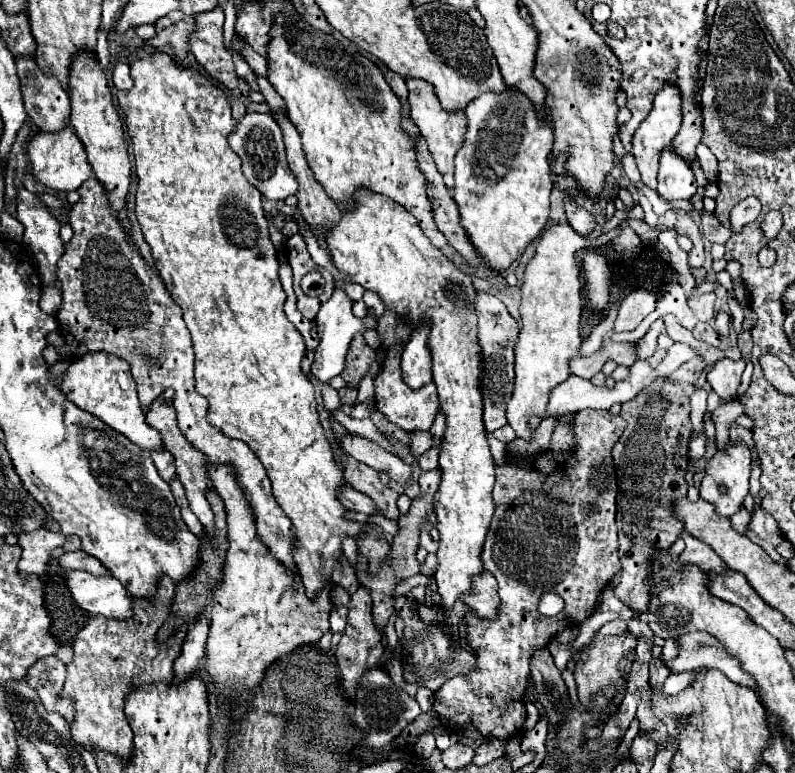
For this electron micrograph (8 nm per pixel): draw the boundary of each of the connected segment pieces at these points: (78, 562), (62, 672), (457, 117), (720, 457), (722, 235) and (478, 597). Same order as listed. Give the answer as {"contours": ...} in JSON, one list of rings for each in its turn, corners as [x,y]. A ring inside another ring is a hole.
{"contours":[[[[76,550],[76,552],[66,552],[60,556],[60,566],[66,570],[88,570],[92,574],[108,574],[106,566],[102,562],[98,562],[98,558],[86,554],[84,550]]],[[[46,656],[30,666],[26,678],[28,678],[28,684],[38,692],[46,710],[62,712],[62,716],[66,716],[66,722],[72,722],[74,710],[72,708],[64,710],[58,698],[64,684],[64,676],[66,676],[66,666],[56,656]]],[[[406,78],[406,86],[408,86],[408,102],[410,102],[410,116],[416,122],[416,126],[420,128],[420,134],[426,138],[428,150],[436,162],[438,172],[444,176],[444,184],[448,186],[450,194],[454,192],[454,154],[458,150],[458,146],[464,142],[464,132],[466,132],[466,114],[462,110],[454,110],[448,112],[446,108],[442,108],[436,90],[430,82],[424,82],[422,78]]],[[[728,444],[726,450],[718,450],[714,454],[714,458],[706,464],[706,476],[702,480],[702,486],[700,486],[700,498],[710,502],[716,512],[720,516],[732,516],[736,514],[742,504],[744,504],[744,498],[748,494],[748,480],[750,480],[750,450],[744,446],[744,444]],[[720,488],[726,488],[726,492],[722,492]]],[[[704,214],[700,222],[702,222],[702,234],[710,244],[726,244],[728,238],[732,236],[732,230],[724,228],[714,214]]],[[[486,572],[482,578],[474,578],[474,594],[462,598],[462,602],[470,606],[480,618],[496,618],[500,608],[496,578],[490,572]]]]}

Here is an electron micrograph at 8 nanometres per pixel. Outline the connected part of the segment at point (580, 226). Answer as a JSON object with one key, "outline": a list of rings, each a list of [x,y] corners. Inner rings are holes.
{"outline":[[[566,202],[566,216],[568,216],[570,226],[578,234],[590,234],[592,232],[592,228],[594,228],[594,216],[588,210],[584,210],[584,208],[580,208],[580,206],[572,204],[572,202]]]}

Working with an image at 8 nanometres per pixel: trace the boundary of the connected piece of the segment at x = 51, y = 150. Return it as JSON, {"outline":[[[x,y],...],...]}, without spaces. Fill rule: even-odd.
{"outline":[[[66,124],[58,132],[36,132],[32,136],[30,146],[28,146],[28,156],[30,156],[30,166],[36,180],[40,180],[44,186],[52,190],[70,192],[70,190],[78,190],[82,182],[92,176],[88,154],[76,136],[78,134],[74,128],[70,128],[70,124]]]}

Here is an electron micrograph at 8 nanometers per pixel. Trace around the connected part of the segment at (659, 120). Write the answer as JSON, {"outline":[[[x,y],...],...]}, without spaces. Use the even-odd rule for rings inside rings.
{"outline":[[[668,86],[662,88],[658,92],[658,96],[654,98],[654,106],[648,114],[648,118],[638,126],[634,138],[632,138],[632,156],[636,160],[636,166],[640,170],[640,176],[642,176],[642,182],[656,190],[656,174],[658,174],[658,158],[660,158],[660,152],[672,144],[674,136],[678,134],[682,126],[682,110],[680,110],[680,94],[674,86]]]}

